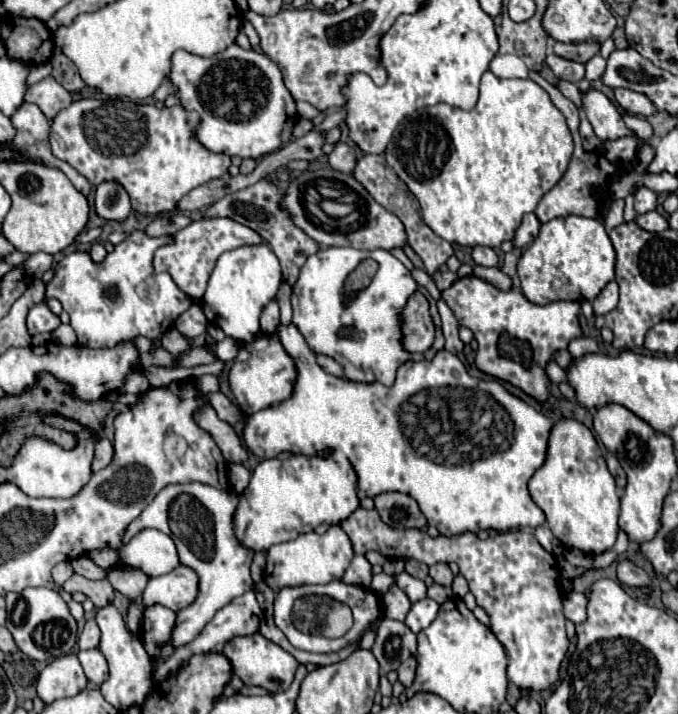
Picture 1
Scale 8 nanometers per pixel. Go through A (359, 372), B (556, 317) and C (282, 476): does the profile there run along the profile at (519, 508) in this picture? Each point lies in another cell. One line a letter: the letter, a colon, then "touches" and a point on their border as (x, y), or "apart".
A: touches (303, 337)
B: touches (496, 379)
C: touches (341, 455)

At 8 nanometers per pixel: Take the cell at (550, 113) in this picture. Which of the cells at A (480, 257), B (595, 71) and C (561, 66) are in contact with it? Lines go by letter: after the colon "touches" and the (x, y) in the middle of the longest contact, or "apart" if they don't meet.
A: touches (486, 246)
B: apart
C: apart

